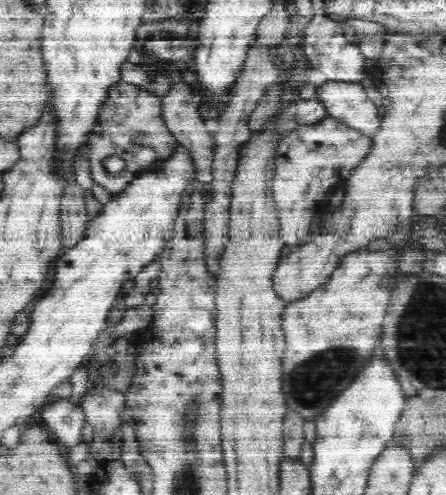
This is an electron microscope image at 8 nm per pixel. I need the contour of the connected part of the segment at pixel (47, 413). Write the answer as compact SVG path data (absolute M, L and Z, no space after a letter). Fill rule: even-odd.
M59 400L43 407L37 418L40 418L40 424L46 424L43 428L54 438L56 444L74 446L82 442L85 415L82 407L69 400Z

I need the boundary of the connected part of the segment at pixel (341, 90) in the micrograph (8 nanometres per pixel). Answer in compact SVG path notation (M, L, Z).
M327 81L318 87L317 96L323 100L330 117L347 124L350 128L366 139L374 139L378 134L382 122L382 109L379 109L374 102L366 95L364 87L358 82Z

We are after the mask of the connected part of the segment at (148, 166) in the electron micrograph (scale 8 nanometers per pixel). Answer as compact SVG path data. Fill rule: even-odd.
M121 80L114 85L109 98L110 104L105 104L106 110L102 110L100 119L97 120L97 126L94 127L94 134L90 136L86 156L92 181L108 190L114 200L114 198L122 196L122 192L126 191L129 184L139 176L164 171L166 164L174 158L174 155L178 155L181 148L176 138L170 133L168 125L165 124L160 97Z

